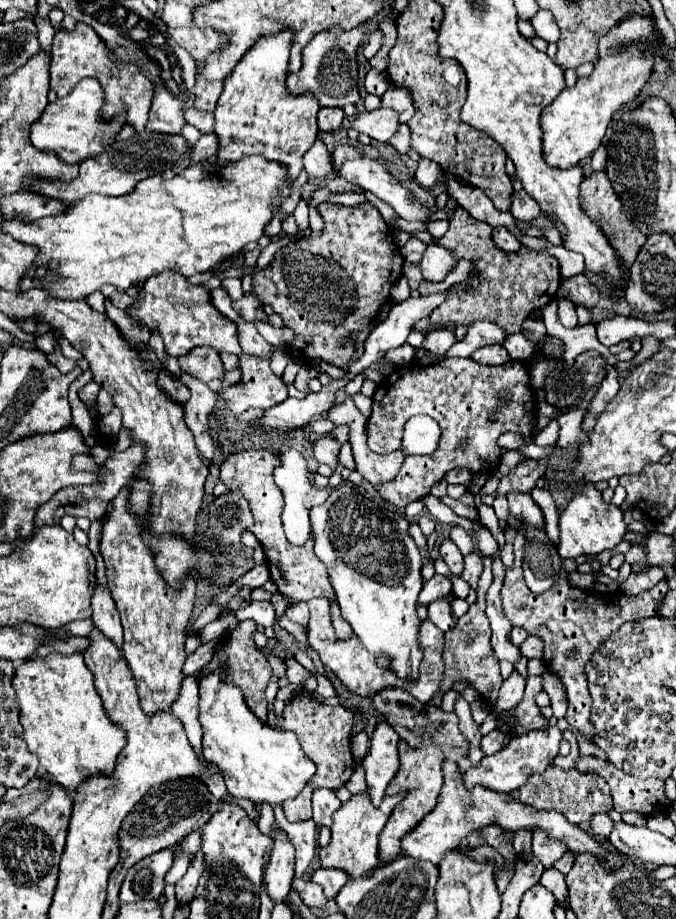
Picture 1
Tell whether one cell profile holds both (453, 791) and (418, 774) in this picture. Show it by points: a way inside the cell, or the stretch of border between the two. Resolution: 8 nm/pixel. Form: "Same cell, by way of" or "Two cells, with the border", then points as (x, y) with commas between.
Two cells, with the border (409, 831), (412, 831), (417, 826), (417, 823), (435, 808), (439, 793), (444, 787), (442, 766), (446, 759)

